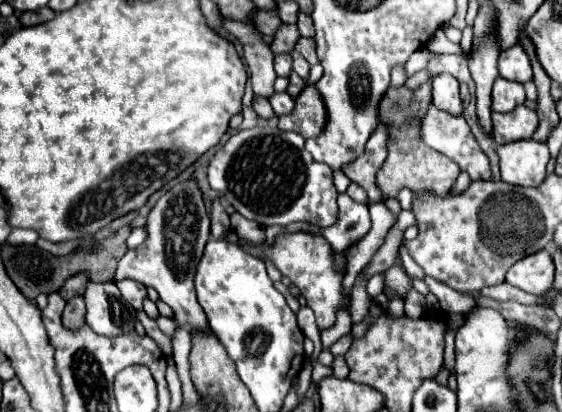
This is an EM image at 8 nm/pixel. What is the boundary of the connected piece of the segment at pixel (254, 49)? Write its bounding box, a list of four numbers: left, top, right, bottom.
[225,20,277,98]

